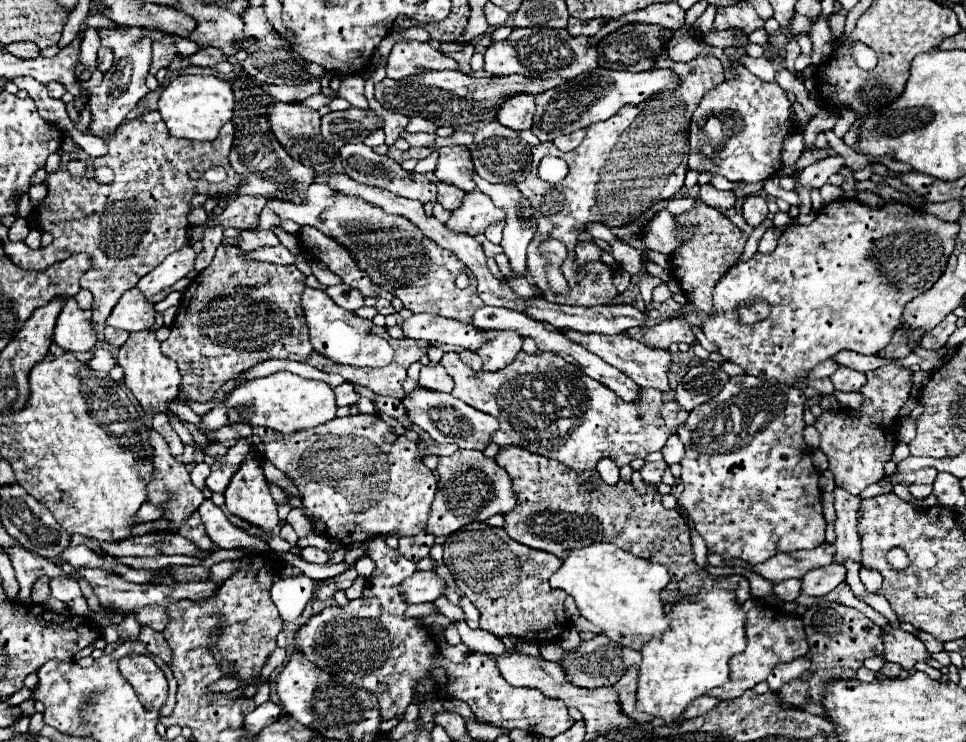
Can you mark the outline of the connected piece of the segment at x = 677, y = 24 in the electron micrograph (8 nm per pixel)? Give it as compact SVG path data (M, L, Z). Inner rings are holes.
M668 2L668 4L654 4L654 6L648 6L640 12L634 12L634 14L626 14L624 18L618 18L616 22L608 24L606 28L602 28L596 38L592 38L594 42L602 40L606 34L610 34L612 30L620 28L622 24L626 22L650 22L650 24L660 24L664 28L670 28L670 30L678 30L684 26L684 10L676 4L676 2Z

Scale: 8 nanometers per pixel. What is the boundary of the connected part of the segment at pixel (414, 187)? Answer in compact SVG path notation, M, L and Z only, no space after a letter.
M346 144L346 146L342 146L340 148L340 158L342 158L342 164L344 164L344 172L352 180L356 180L360 184L368 184L368 186L376 186L376 188L382 188L382 190L390 190L394 196L420 200L422 204L436 202L436 184L438 184L438 180L436 180L434 172L428 172L428 174L406 172L398 162L394 162L388 156L376 154L366 144Z

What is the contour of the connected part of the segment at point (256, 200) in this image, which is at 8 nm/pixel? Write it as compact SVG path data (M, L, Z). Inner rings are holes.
M232 196L228 206L224 208L224 212L218 218L208 220L206 224L214 226L220 224L224 228L234 226L234 228L256 228L258 224L258 216L264 208L264 196Z

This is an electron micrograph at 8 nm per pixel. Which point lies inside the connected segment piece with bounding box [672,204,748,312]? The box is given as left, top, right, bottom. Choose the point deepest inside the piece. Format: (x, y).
(703, 259)

